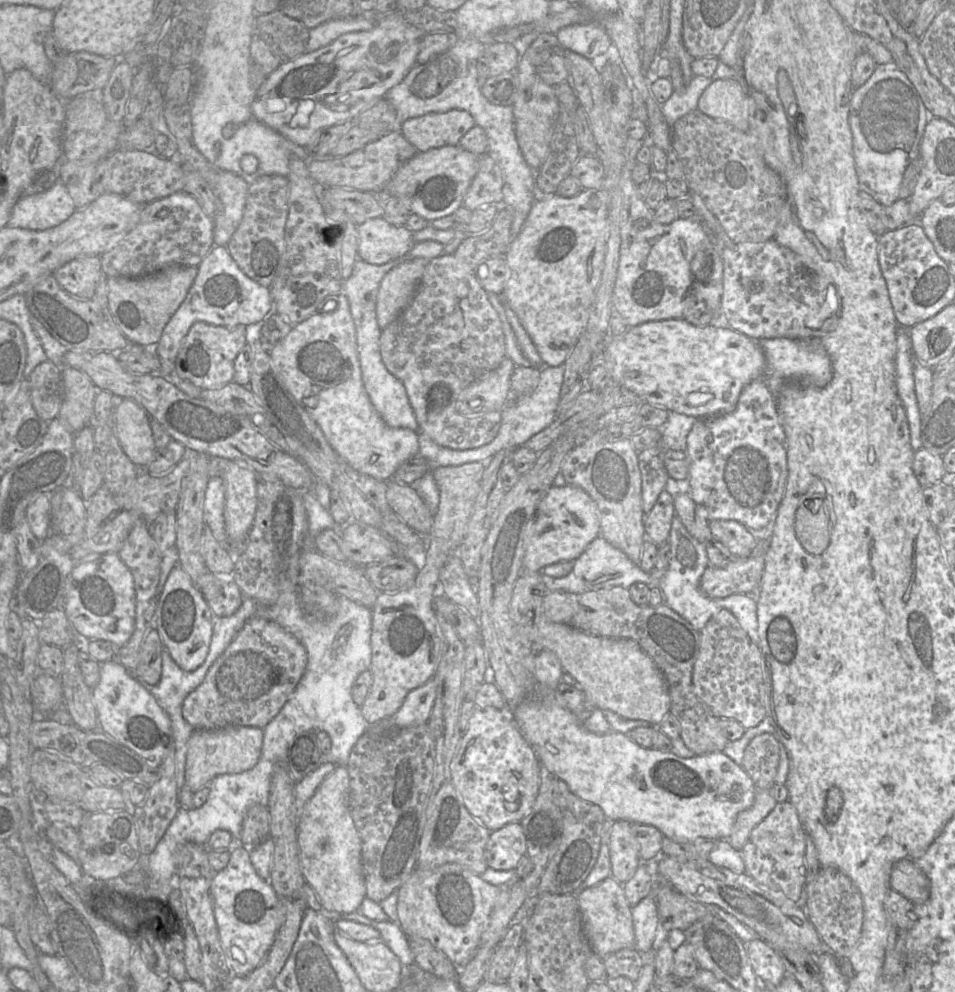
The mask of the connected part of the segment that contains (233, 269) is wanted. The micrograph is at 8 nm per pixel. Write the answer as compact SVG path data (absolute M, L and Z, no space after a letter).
M215 245L210 250L210 252L206 255L206 257L201 261L201 263L197 266L197 268L198 268L197 276L196 276L193 284L191 285L191 287L190 287L190 289L187 293L186 298L181 303L179 308L176 310L176 312L172 315L170 320L167 322L167 324L165 325L165 327L163 329L163 332L162 332L162 335L161 335L161 338L160 338L159 342L157 343L157 345L155 347L153 347L153 350L156 353L156 355L158 356L160 364L161 364L160 373L149 373L149 374L162 374L163 376L173 376L174 375L174 367L175 367L175 360L176 360L177 354L179 352L179 349L181 347L183 339L185 338L189 329L191 328L191 326L194 323L196 323L196 322L205 322L205 323L211 324L211 325L224 326L224 327L235 327L237 325L247 326L247 325L250 325L250 324L262 323L266 319L266 317L269 314L271 314L271 312L274 311L274 303L273 303L273 299L272 299L272 296L271 296L270 289L260 285L256 281L249 278L246 274L244 274L241 271L241 269L239 268L239 266L237 265L237 263L234 261L234 259L231 257L231 255L230 255L228 249L226 248L226 246L217 246L217 245Z

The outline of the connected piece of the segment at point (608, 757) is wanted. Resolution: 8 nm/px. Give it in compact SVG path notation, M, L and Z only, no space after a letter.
M536 649L533 653L532 690L512 713L513 722L533 748L540 764L563 780L572 793L598 805L604 815L614 821L655 826L665 837L678 843L727 840L738 814L754 803L756 787L747 772L722 751L682 758L672 752L643 748L627 734L588 731L571 711L557 701L556 689L562 682L563 673L561 663L553 652Z

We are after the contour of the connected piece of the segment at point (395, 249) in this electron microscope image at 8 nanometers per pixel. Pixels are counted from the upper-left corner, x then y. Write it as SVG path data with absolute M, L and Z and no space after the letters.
M383 217L357 225L358 258L382 265L405 255L413 246L413 233L406 226L395 226Z

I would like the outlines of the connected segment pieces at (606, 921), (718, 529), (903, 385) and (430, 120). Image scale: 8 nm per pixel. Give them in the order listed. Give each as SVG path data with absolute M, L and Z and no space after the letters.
M609 876L599 884L585 889L577 897L582 923L592 953L600 959L624 948L634 947L635 934L631 906L628 904L623 884Z
M711 520L712 538L725 545L735 558L746 558L754 551L757 541L750 530L735 520Z
M898 327L895 356L896 391L905 408L911 446L916 452L923 445L920 437L921 415L915 395L912 354L909 329Z
M464 110L429 113L402 122L401 132L418 152L458 145L461 138L476 125Z

